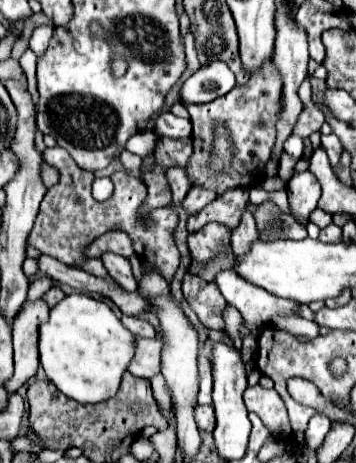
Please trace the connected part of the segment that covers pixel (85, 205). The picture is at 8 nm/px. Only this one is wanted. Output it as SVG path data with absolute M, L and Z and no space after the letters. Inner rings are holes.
M62 147L46 149L42 155L48 165L58 169L60 179L54 187L48 189L48 193L40 205L40 213L36 217L32 233L28 237L28 245L36 247L40 253L52 255L68 265L80 265L82 261L88 259L86 249L96 237L100 237L102 233L106 233L112 227L120 227L120 229L128 231L135 253L139 256L143 266L146 269L148 269L148 265L158 267L160 273L164 275L164 279L172 281L172 275L180 263L180 253L178 253L178 249L174 245L174 237L172 237L172 231L178 223L178 215L172 207L152 209L150 213L142 215L140 207L146 199L146 185L126 171L118 171L112 175L112 183L114 183L112 197L106 201L96 201L92 197L94 173L82 171L80 167L76 167L76 163L70 159L68 151L64 151ZM82 175L84 175L84 193L82 193Z

